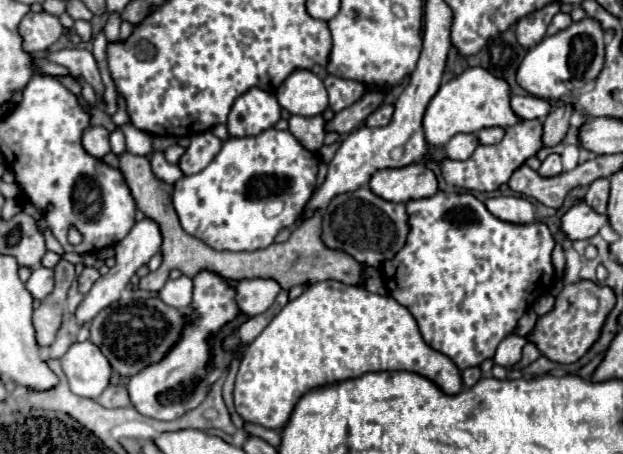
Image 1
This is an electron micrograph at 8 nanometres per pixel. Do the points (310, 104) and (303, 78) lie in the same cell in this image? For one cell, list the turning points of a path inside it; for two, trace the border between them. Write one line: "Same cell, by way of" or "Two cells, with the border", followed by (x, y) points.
Same cell, by way of (301, 101), (297, 84)

